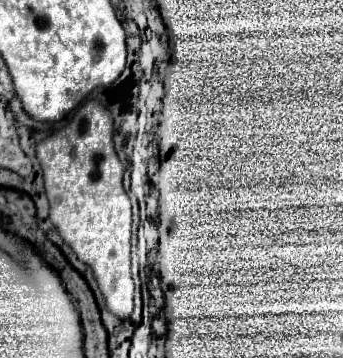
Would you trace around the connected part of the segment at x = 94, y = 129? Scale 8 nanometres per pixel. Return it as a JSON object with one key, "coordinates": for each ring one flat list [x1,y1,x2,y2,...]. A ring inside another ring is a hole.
{"coordinates":[[83,103,69,125,37,145,37,159,43,169,45,193,51,205,49,219,57,227,61,239,71,251,91,267,97,285,105,297,107,309,117,319,129,319,133,313,133,279,131,279,131,201,123,191,123,165,113,147,113,119,109,111,97,103]]}

